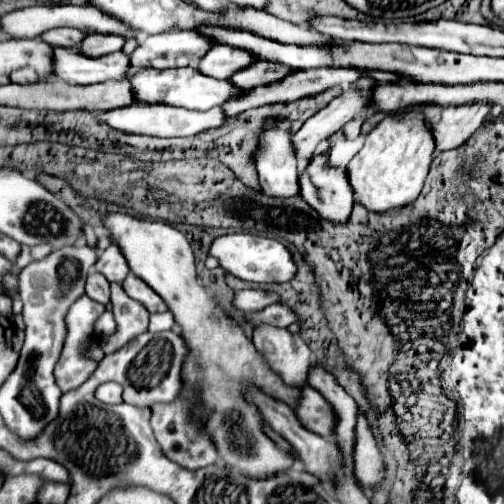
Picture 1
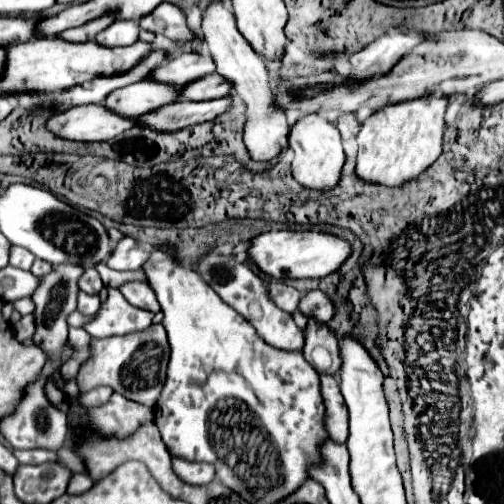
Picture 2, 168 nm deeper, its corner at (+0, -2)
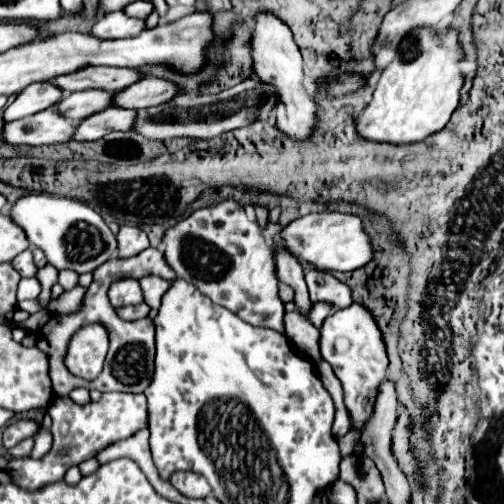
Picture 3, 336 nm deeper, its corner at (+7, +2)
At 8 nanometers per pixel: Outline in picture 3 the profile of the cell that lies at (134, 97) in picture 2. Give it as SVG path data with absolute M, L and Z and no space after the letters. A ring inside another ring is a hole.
M82 91L66 95L56 103L56 111L68 119L80 121L92 115L92 111L102 111L106 105L112 105L112 95L108 91Z

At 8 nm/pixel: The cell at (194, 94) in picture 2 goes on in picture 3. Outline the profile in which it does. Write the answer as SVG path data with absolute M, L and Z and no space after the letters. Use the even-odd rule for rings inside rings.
M142 77L130 87L114 93L112 105L122 107L122 109L144 109L152 107L156 103L164 103L164 99L172 99L178 89L174 83L164 81L164 79L154 79L154 77Z

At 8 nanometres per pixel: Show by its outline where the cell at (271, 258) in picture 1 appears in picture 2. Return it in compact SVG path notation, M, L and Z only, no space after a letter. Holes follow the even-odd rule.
M285 229L285 231L261 233L251 239L251 245L247 249L247 259L253 261L265 275L273 279L283 279L283 277L285 279L319 279L323 275L337 271L347 257L349 257L347 241L333 235L317 233L317 231L295 233Z

